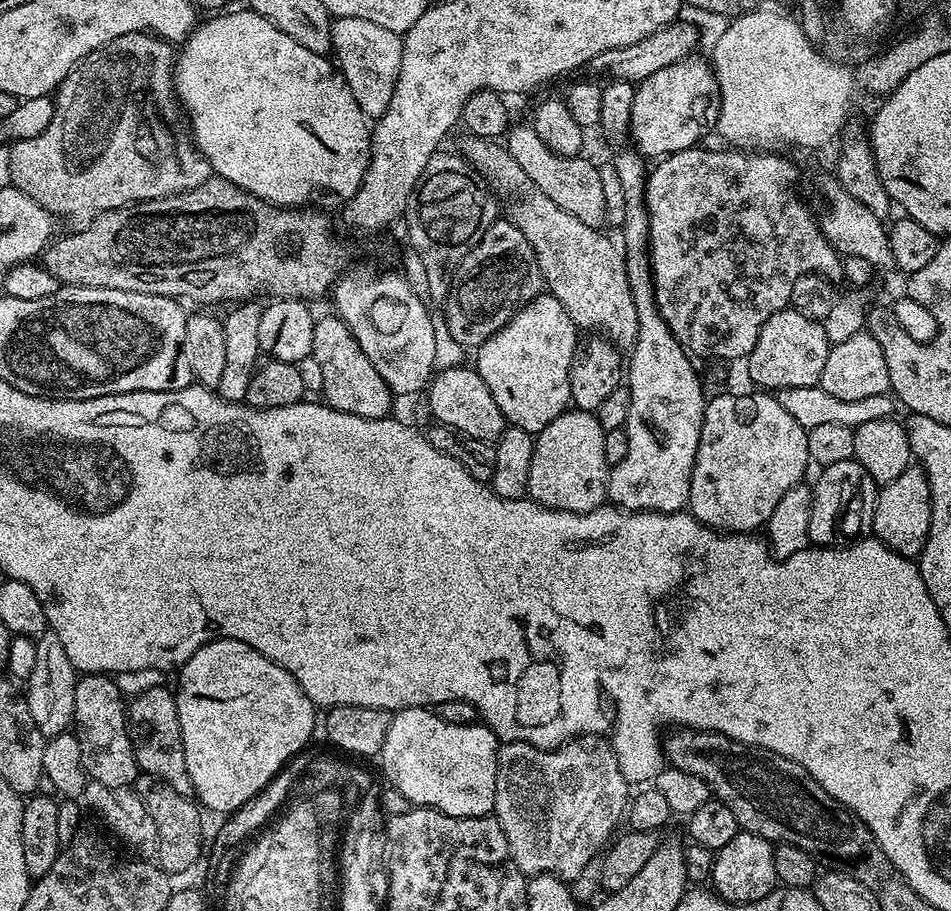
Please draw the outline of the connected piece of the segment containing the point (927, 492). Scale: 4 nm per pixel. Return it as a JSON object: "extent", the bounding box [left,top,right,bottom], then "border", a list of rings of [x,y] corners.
{"extent":[871,466,932,557],"border":[[[910,466],[894,482],[883,485],[876,498],[871,535],[899,556],[919,557],[926,546],[932,525],[932,487],[919,466]]]}

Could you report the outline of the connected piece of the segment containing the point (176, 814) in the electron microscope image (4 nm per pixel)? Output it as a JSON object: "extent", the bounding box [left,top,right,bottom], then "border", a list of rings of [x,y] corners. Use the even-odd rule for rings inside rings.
{"extent":[134,775,205,874],"border":[[[141,775],[134,788],[157,827],[159,867],[169,874],[195,869],[196,859],[200,856],[200,846],[205,843],[202,827],[199,825],[200,808],[197,801],[178,794],[178,790],[174,790],[169,784],[160,783],[153,776]]]}

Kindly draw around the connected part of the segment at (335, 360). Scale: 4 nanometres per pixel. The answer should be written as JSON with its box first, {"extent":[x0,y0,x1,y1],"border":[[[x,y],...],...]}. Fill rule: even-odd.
{"extent":[312,315,394,419],"border":[[[339,315],[320,316],[314,330],[312,359],[322,369],[322,396],[329,407],[342,413],[385,419],[391,412],[394,394],[383,378],[383,373],[365,356],[355,338],[353,329]]]}

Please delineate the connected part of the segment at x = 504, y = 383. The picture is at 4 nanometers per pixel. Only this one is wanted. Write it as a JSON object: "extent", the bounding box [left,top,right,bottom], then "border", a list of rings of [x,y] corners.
{"extent":[475,294,578,434],"border":[[[541,294],[534,297],[521,312],[516,313],[509,324],[502,326],[502,330],[498,330],[487,342],[475,349],[475,370],[482,378],[482,382],[486,382],[490,394],[494,394],[494,402],[498,402],[498,410],[502,410],[505,421],[511,427],[521,428],[533,434],[541,432],[569,407],[572,399],[571,368],[578,355],[576,334],[578,334],[578,327],[571,320],[562,302],[551,294]]]}

